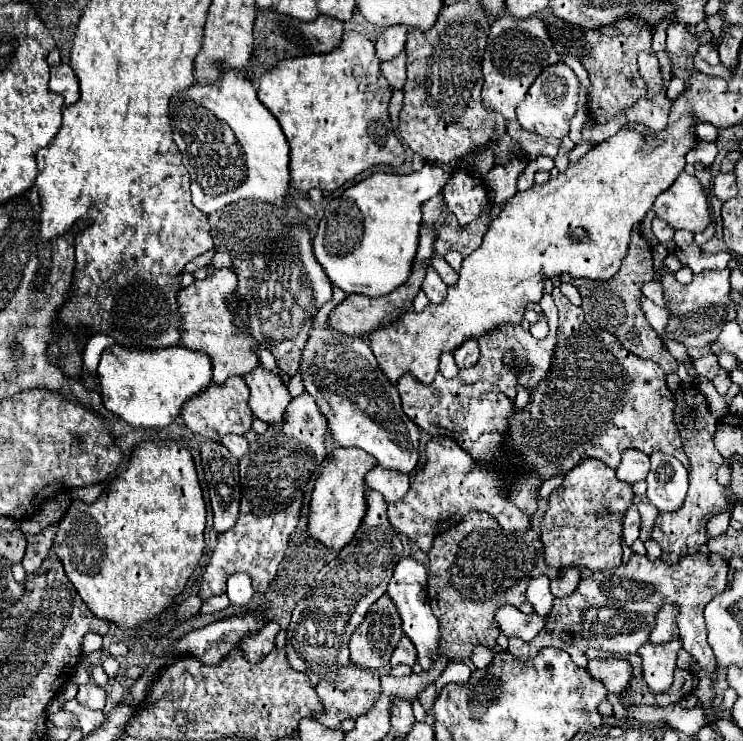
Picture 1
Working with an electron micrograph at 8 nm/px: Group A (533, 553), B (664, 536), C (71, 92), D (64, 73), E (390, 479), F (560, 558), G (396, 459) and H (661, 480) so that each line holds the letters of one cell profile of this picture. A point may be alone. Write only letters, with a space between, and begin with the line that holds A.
A
B
C D
E
F
G
H

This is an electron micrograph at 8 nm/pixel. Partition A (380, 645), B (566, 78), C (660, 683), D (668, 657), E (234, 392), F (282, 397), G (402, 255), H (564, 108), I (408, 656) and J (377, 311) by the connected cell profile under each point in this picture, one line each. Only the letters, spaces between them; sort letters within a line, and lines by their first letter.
A
B H
C D
E
F
G
I
J

